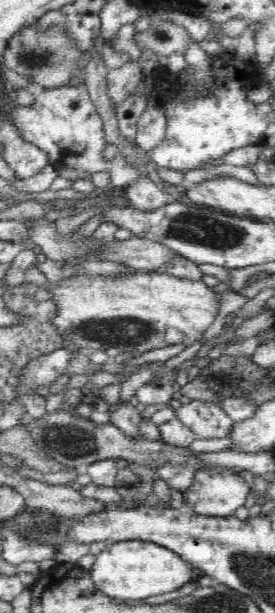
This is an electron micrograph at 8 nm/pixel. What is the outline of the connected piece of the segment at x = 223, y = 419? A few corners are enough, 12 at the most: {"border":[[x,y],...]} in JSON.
{"border":[[210,401],[175,411],[198,439],[230,435],[234,421]]}

